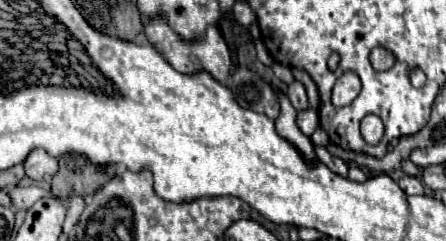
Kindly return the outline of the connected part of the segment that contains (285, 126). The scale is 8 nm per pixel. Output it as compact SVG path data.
M276 91L276 95L278 95L278 101L280 101L280 115L274 121L276 133L280 133L280 137L290 141L308 163L316 163L318 157L314 153L314 145L312 145L310 137L306 137L296 125L296 109L292 107L290 99L282 91Z

